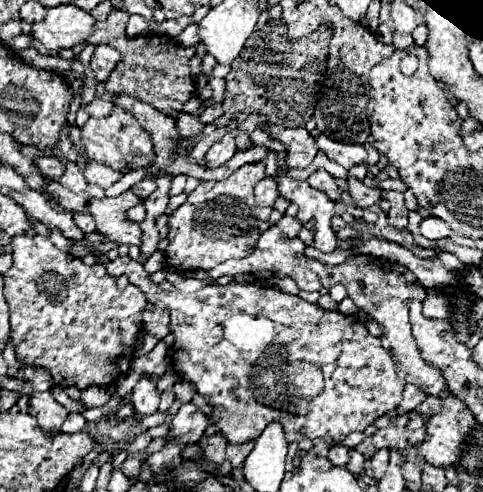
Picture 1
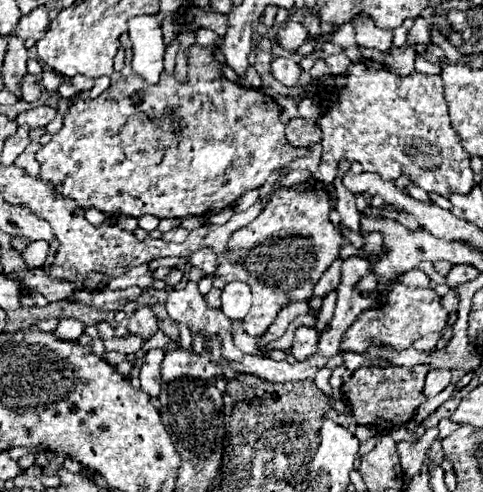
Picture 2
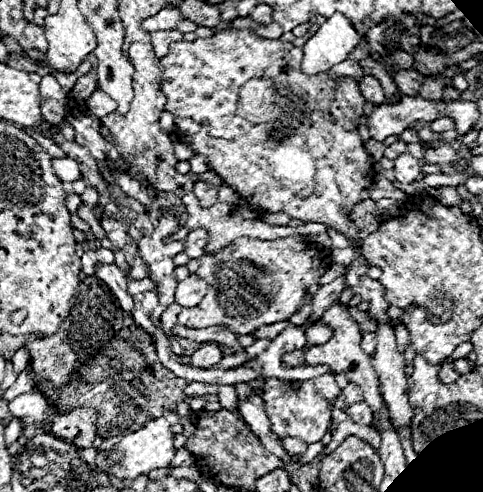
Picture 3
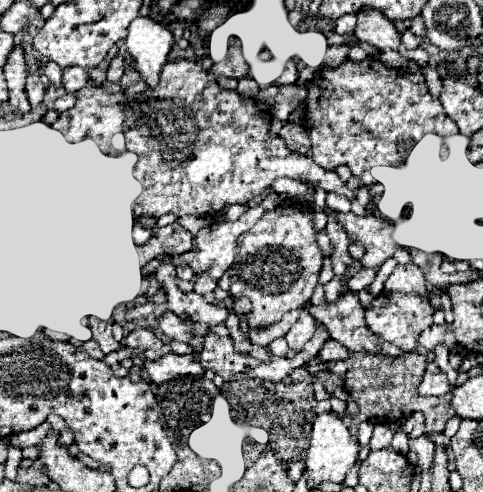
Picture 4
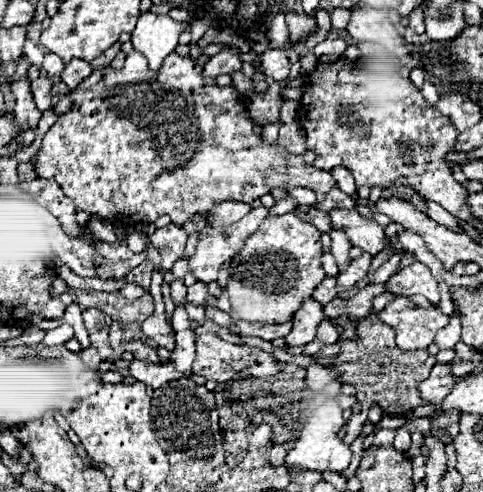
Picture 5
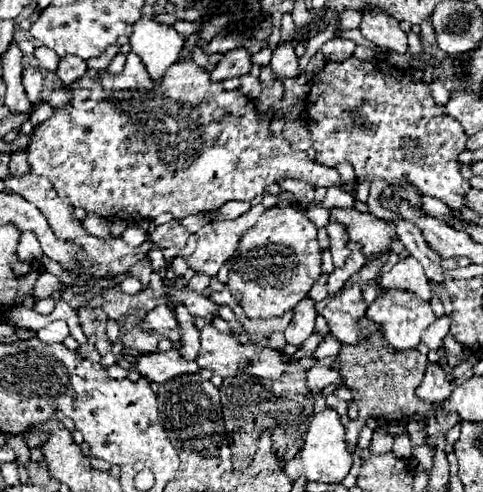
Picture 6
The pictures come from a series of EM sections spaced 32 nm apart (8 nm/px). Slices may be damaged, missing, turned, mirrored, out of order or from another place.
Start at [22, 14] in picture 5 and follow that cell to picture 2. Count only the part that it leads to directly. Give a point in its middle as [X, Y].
[36, 26]

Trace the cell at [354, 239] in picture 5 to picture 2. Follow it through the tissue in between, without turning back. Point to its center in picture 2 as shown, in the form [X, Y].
[403, 250]

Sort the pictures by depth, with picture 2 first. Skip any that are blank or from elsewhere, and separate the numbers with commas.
2, 3, 1, 4, 6, 5

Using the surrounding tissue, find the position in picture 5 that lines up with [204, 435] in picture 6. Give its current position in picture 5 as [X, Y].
[196, 436]

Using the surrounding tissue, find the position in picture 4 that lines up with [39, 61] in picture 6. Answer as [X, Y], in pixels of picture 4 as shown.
[40, 73]

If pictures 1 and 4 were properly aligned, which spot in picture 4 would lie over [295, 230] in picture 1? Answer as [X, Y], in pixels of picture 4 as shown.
[200, 278]

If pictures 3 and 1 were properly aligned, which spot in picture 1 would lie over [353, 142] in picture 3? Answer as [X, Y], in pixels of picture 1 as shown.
[203, 383]

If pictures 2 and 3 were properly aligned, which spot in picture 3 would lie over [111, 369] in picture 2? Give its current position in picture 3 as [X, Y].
[70, 226]

